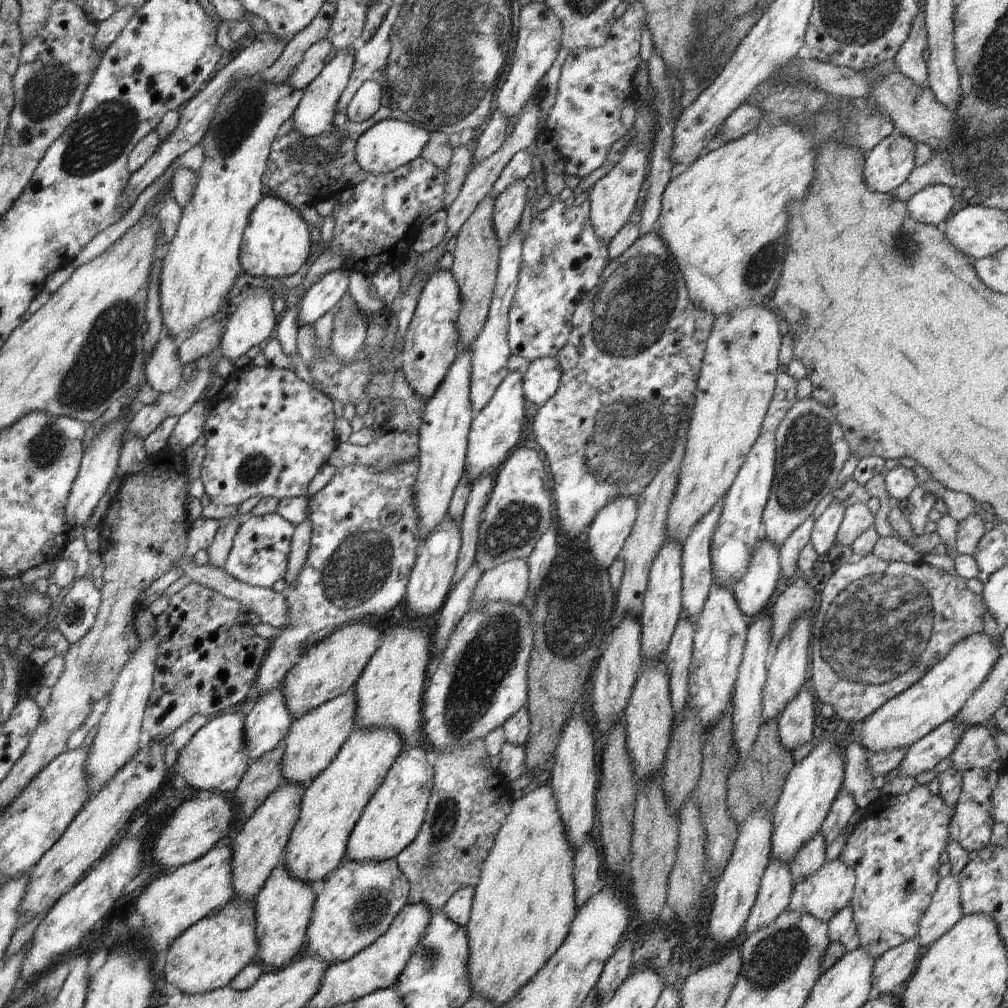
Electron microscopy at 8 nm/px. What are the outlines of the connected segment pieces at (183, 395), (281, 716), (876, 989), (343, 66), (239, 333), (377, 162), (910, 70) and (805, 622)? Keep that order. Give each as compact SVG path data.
M202 356L196 362L184 364L182 366L182 382L180 382L180 386L176 390L168 392L168 394L158 394L158 398L155 398L154 402L136 412L136 415L129 420L125 440L129 436L140 436L140 438L146 439L165 419L173 416L180 417L182 414L186 414L192 408L192 404L195 404L204 396L210 382L211 371L208 356Z
M280 682L268 694L262 694L246 716L244 731L251 762L274 750L285 739L295 720L286 708L282 685Z
M915 939L888 950L874 964L873 995L892 996L894 988L906 982L916 969L920 944Z
M346 48L346 50L338 50L336 56L322 68L322 72L316 76L314 80L302 94L302 99L296 111L292 116L292 127L299 132L305 140L318 138L320 134L326 132L332 133L336 130L334 126L334 116L336 114L336 104L340 100L340 96L348 87L350 74L354 65L354 52L356 48Z
M264 287L250 290L250 294L236 306L232 318L227 322L219 345L222 356L234 363L235 360L246 355L253 346L262 346L267 343L269 338L274 335L279 319L273 310L274 297Z
M386 119L367 129L360 138L355 148L356 162L363 173L387 174L393 172L421 157L424 146L428 144L431 133L424 128L414 126L408 122L397 119Z
M924 9L912 22L912 30L894 58L898 72L904 75L914 86L926 86L928 80L927 62L924 61L924 49L927 48L927 32L924 28Z
M806 610L798 618L794 618L788 634L780 640L774 655L769 659L766 683L762 690L763 710L761 719L763 722L779 717L782 710L786 708L786 704L798 694L798 690L807 682L808 645L812 638L812 622L810 622L810 618L812 618L811 610Z

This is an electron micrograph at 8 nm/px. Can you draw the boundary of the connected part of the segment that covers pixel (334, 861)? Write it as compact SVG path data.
M355 726L330 766L306 787L298 822L284 850L282 865L292 878L312 885L316 880L329 878L345 862L350 834L400 756L404 744L402 736L392 728L372 726L366 730Z

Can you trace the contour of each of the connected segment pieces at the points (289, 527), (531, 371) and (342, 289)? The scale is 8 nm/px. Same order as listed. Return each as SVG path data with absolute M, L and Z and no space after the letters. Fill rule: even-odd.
M277 513L251 517L246 523L242 523L238 528L236 536L234 536L233 539L232 549L230 550L223 570L226 570L227 574L230 574L230 576L236 578L236 580L243 584L272 589L273 584L284 578L284 574L286 574L288 554L291 550L291 541L294 532L295 527Z
M542 357L529 362L523 376L523 394L525 400L540 407L556 394L560 386L561 368L552 357Z
M342 269L320 277L320 280L300 298L300 318L297 326L300 328L313 324L338 305L342 298L349 294L349 282L350 272Z

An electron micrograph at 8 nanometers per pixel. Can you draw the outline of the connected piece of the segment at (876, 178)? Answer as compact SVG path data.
M895 132L882 139L865 156L864 182L866 188L880 194L891 194L914 170L915 142Z

